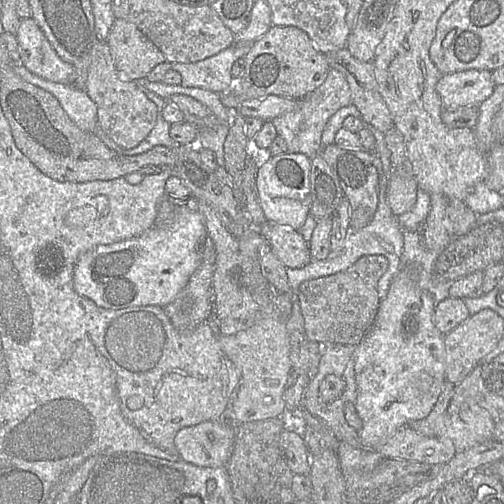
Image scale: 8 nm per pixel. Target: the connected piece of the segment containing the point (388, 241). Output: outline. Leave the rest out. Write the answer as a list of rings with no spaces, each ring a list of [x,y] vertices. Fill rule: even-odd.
[[[379,190],[379,202],[372,221],[361,229],[348,230],[344,246],[340,252],[332,253],[325,260],[312,260],[302,268],[287,268],[287,277],[291,289],[298,298],[298,288],[301,283],[330,276],[344,271],[352,266],[358,259],[365,255],[384,255],[388,259],[388,268],[381,276],[377,284],[378,295],[383,300],[389,291],[391,282],[400,270],[400,257],[403,251],[404,237],[403,229],[398,222],[397,216],[392,212],[387,199],[387,190]]]

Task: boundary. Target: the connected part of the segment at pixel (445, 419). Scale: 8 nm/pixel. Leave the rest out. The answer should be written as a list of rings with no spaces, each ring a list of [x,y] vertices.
[[[446,380],[443,390],[431,412],[425,418],[411,422],[408,426],[426,436],[451,439],[456,452],[462,452],[486,441],[494,440],[493,435],[496,422],[484,408],[474,405],[470,406],[469,409],[459,411],[457,414],[448,413],[448,406],[454,394],[455,386],[455,384]]]

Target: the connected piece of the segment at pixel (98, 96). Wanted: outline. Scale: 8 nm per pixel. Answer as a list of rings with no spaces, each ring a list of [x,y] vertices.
[[[99,41],[93,49],[83,89],[97,106],[98,128],[121,148],[138,146],[154,128],[157,120],[156,105],[142,93],[138,82],[119,74],[106,42]]]

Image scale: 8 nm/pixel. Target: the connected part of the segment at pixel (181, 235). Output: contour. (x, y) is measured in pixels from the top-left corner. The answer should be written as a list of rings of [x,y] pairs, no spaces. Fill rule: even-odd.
[[[193,205],[176,206],[170,225],[153,226],[141,235],[99,245],[81,255],[74,268],[74,290],[105,309],[141,305],[165,307],[199,267],[207,239],[201,213]]]

